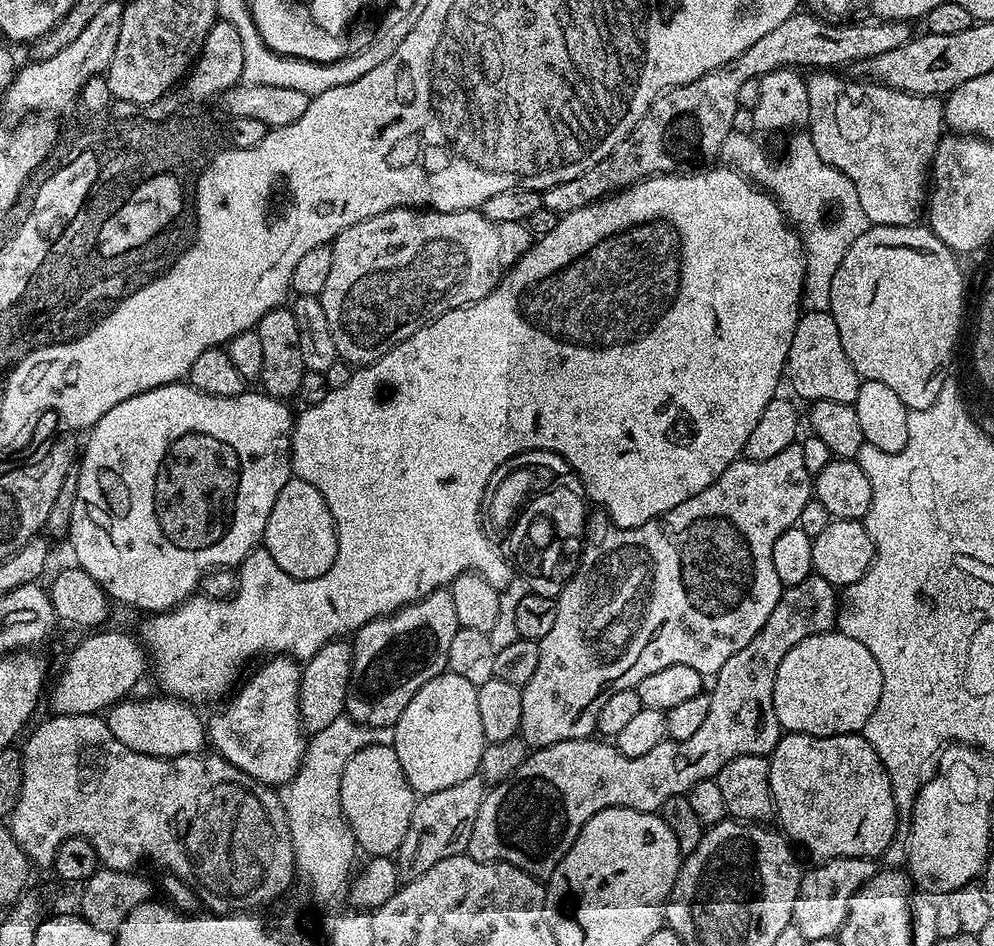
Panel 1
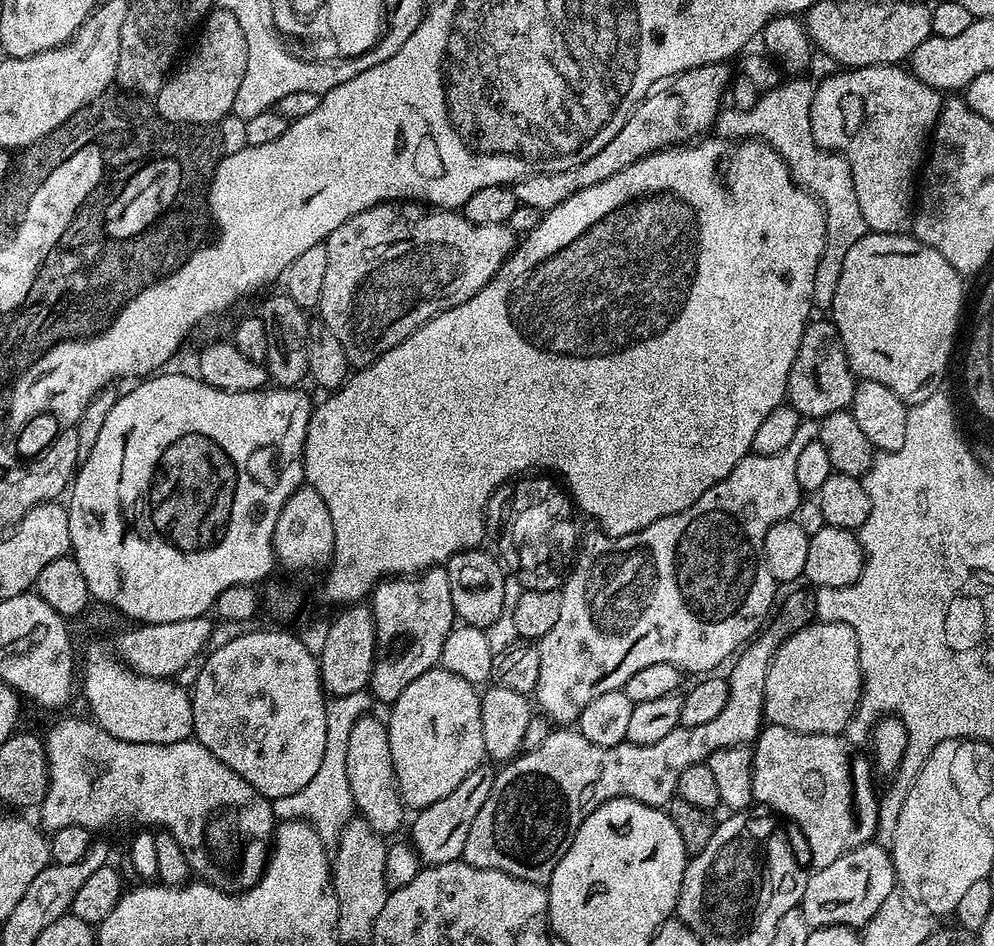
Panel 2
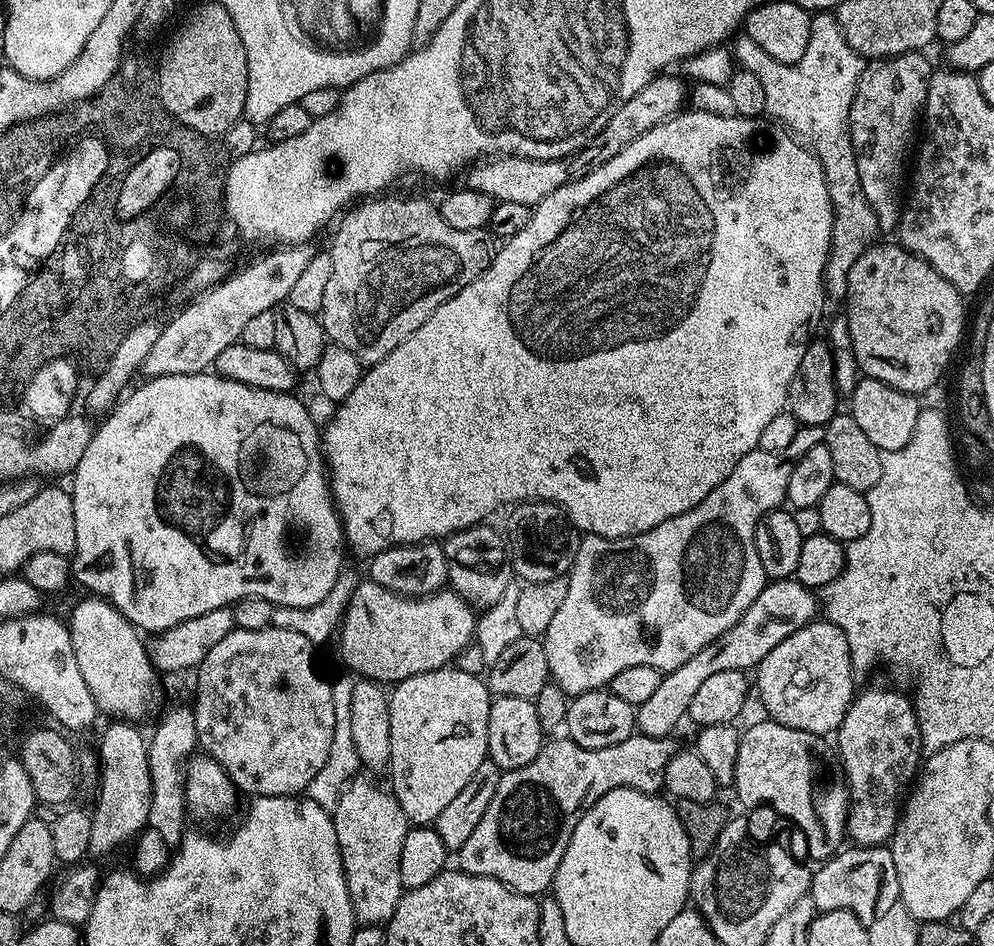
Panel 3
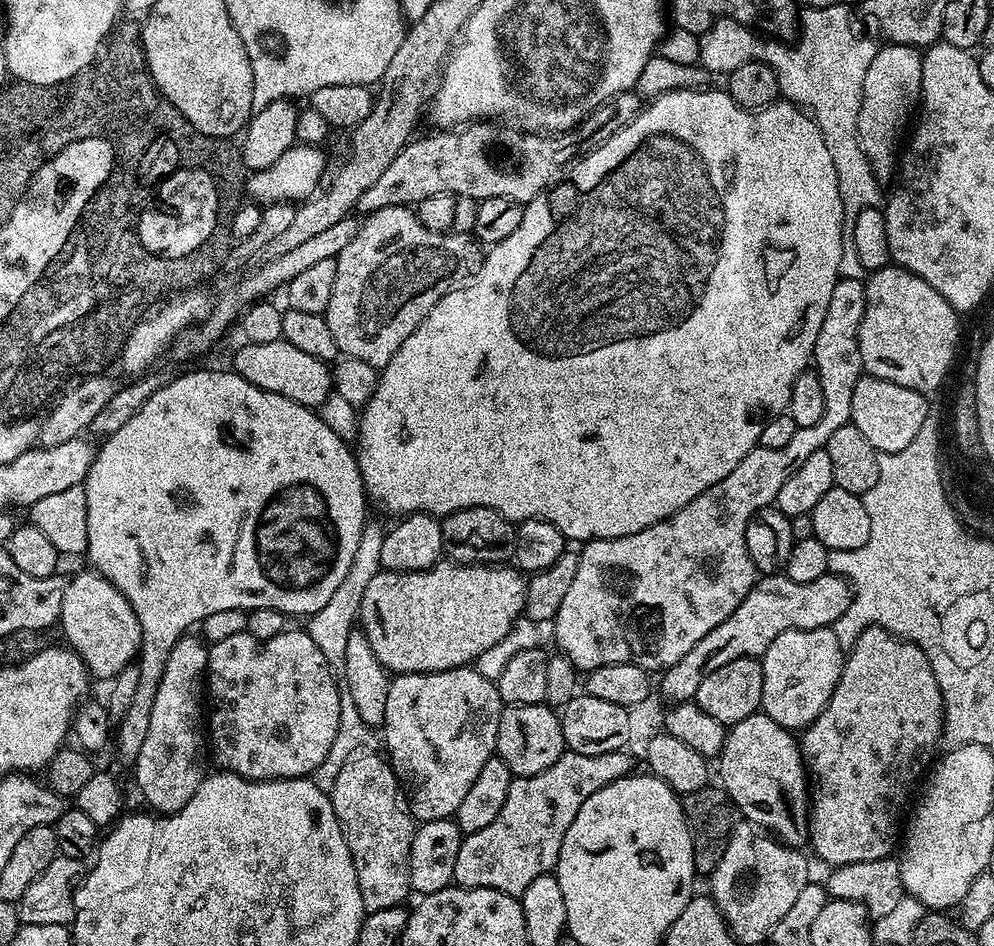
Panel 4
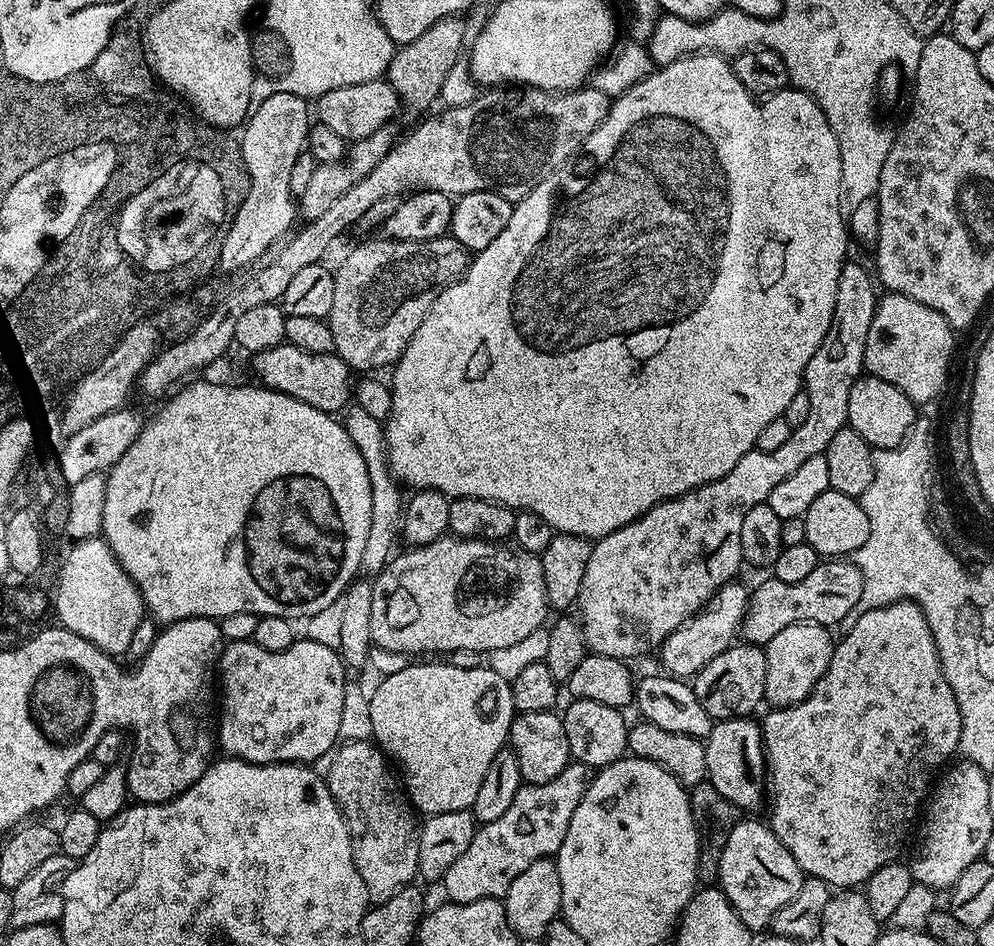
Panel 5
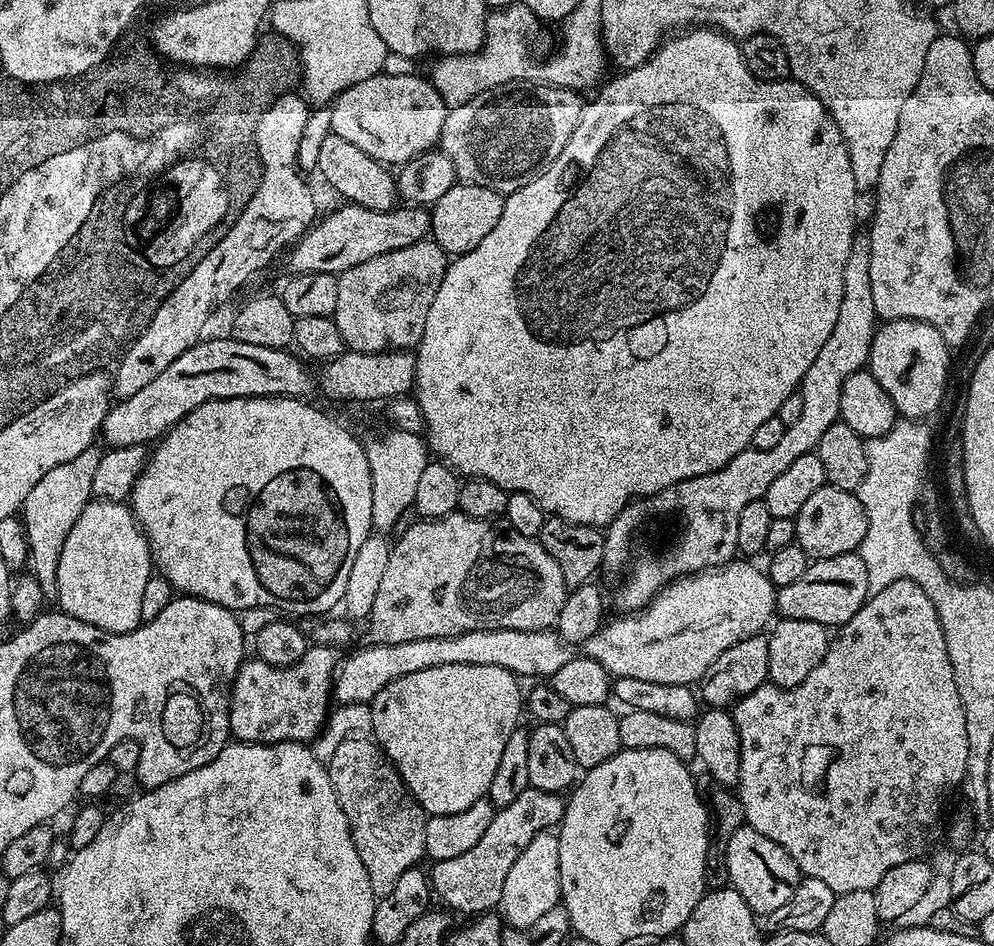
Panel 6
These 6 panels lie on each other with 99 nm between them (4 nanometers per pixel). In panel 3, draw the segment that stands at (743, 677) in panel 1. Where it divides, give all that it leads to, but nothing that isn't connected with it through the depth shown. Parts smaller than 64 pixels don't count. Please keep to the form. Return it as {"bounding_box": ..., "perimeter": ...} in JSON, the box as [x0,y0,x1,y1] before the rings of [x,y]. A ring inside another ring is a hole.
{"bounding_box":[434,734,678,897],"perimeter":[[[633,734],[626,738],[626,742],[618,742],[618,746],[590,750],[567,738],[549,739],[534,762],[526,762],[526,766],[518,766],[503,775],[496,763],[490,759],[484,760],[474,773],[474,778],[470,778],[462,791],[446,805],[446,810],[438,814],[434,825],[436,833],[449,850],[460,848],[459,871],[471,876],[494,878],[518,894],[543,897],[551,889],[558,862],[562,862],[570,834],[574,834],[574,826],[578,826],[582,814],[586,814],[586,810],[590,810],[598,798],[610,794],[610,790],[629,788],[659,793],[664,786],[666,762],[670,762],[672,755],[678,751],[678,744],[674,741],[672,738]]]}

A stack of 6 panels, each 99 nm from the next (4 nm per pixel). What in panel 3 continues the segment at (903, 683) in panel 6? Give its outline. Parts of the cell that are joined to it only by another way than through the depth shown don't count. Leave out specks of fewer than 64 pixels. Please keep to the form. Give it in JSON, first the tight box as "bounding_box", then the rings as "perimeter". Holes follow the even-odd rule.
{"bounding_box":[834,688,922,846],"perimeter":[[[892,688],[857,691],[834,739],[848,789],[847,839],[856,846],[883,845],[892,839],[902,801],[922,764],[920,727],[913,701]]]}

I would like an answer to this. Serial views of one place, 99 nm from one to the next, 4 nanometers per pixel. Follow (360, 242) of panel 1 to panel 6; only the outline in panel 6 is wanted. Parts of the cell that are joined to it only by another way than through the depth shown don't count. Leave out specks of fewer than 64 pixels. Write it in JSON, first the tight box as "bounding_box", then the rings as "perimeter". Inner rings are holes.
{"bounding_box":[332,238,449,352],"perimeter":[[[425,238],[414,246],[390,250],[362,262],[338,276],[338,306],[332,319],[345,345],[354,352],[412,350],[420,343],[430,302],[446,274],[449,257],[435,240]]]}

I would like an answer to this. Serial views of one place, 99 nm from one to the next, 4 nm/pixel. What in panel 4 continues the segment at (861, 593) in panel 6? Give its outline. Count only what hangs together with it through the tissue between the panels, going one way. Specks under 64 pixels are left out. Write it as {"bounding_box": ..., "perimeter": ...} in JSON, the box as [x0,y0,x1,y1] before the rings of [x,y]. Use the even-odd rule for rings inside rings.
{"bounding_box":[658,574,852,702],"perimeter":[[[768,574],[757,579],[756,584],[742,598],[738,610],[726,618],[690,654],[678,658],[674,666],[663,669],[664,676],[658,680],[658,692],[671,702],[688,702],[695,697],[698,686],[702,686],[702,678],[718,666],[726,666],[726,662],[734,662],[734,658],[743,656],[763,657],[764,651],[778,638],[778,634],[786,634],[786,630],[814,630],[835,625],[852,601],[852,585],[843,576],[829,574],[822,578],[814,578],[814,582],[794,582],[783,574]]]}

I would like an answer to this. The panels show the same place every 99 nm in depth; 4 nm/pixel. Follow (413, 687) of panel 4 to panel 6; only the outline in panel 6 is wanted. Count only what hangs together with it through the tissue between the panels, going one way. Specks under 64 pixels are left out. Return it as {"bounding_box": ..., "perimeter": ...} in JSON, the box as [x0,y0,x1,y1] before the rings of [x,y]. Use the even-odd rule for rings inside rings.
{"bounding_box":[371,666,522,816],"perimeter":[[[434,666],[431,670],[418,670],[418,674],[406,674],[406,678],[398,678],[390,682],[371,702],[372,736],[380,748],[390,758],[390,762],[398,770],[408,793],[420,803],[420,809],[428,816],[442,814],[458,814],[458,810],[466,810],[466,806],[474,806],[474,802],[485,799],[490,790],[490,782],[494,782],[494,773],[498,770],[498,762],[502,762],[502,750],[506,750],[506,742],[510,742],[510,734],[521,723],[522,692],[516,673],[508,672],[502,666]]]}

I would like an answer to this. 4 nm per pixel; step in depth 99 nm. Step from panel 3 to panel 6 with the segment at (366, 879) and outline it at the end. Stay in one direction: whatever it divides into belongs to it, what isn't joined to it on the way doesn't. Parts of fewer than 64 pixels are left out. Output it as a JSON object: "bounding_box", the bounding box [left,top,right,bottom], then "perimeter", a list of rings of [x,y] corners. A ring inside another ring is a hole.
{"bounding_box":[326,739,425,898],"perimeter":[[[375,739],[342,742],[326,767],[334,794],[338,794],[348,819],[358,858],[362,858],[362,866],[366,866],[366,874],[370,874],[370,886],[374,894],[378,898],[390,894],[398,878],[425,859],[425,812],[408,793],[398,770]]]}

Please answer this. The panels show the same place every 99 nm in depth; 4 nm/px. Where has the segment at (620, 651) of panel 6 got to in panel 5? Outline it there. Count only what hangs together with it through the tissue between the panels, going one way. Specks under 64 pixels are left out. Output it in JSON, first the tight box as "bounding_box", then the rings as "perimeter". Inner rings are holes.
{"bounding_box":[658,582,749,678],"perimeter":[[[733,582],[722,586],[716,595],[701,612],[696,612],[674,634],[664,639],[658,649],[658,657],[664,663],[663,671],[669,676],[677,678],[692,678],[706,666],[722,650],[726,650],[741,635],[744,627],[744,615],[748,612],[749,589],[743,588],[740,582]]]}

